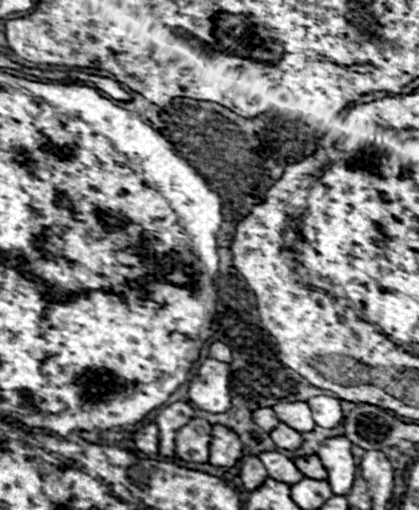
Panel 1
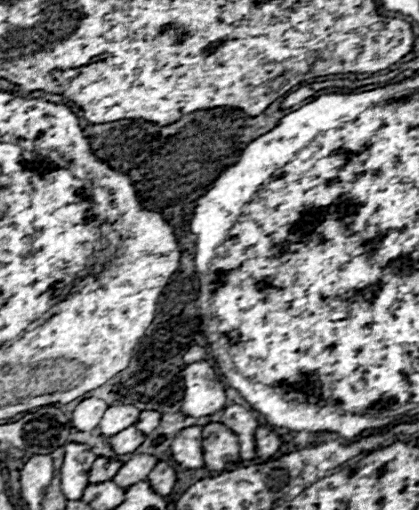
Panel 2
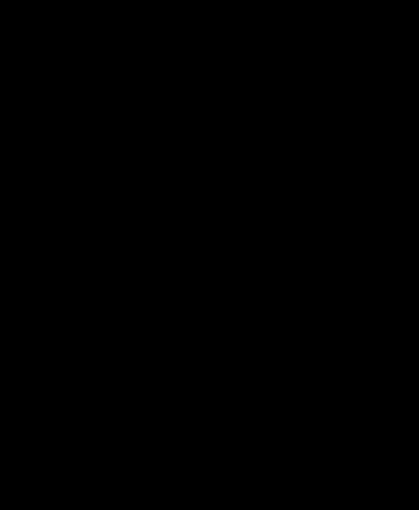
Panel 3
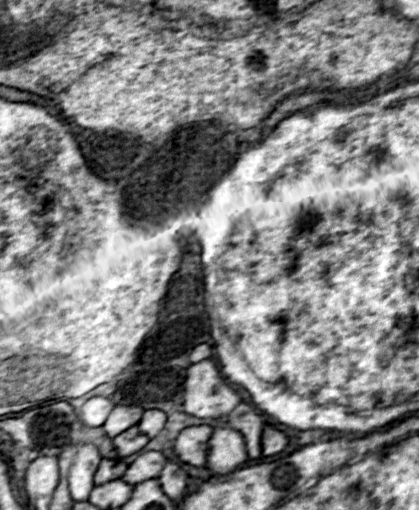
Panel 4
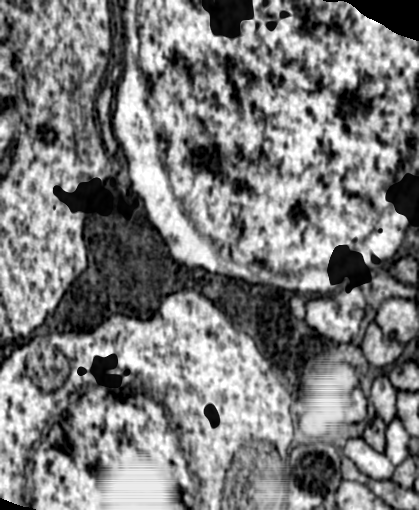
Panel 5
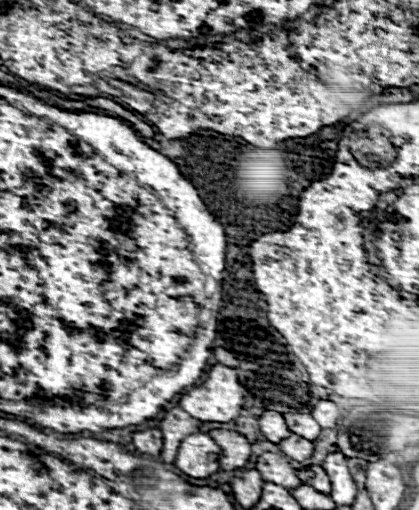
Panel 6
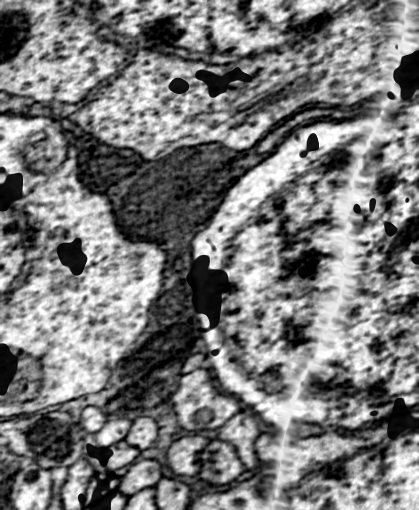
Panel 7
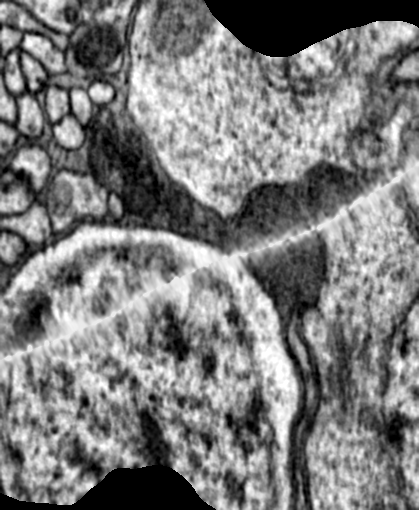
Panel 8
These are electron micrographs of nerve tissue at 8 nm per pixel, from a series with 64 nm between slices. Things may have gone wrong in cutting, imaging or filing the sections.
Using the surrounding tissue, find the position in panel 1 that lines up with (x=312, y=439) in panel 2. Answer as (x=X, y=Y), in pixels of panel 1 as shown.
(x=101, y=437)

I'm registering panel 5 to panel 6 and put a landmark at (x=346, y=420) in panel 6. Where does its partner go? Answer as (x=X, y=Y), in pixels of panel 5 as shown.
(x=312, y=444)

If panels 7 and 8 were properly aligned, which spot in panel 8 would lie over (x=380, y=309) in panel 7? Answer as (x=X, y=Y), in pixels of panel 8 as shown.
(x=96, y=387)

